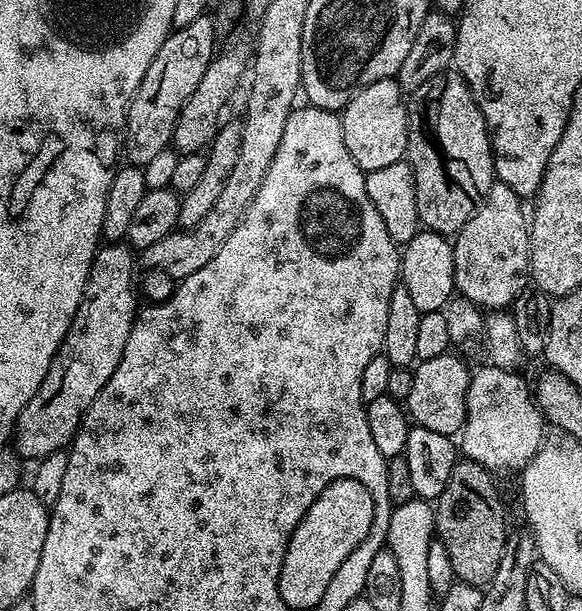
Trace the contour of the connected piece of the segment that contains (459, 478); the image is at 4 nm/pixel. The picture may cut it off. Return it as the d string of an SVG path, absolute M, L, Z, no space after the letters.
M457 459L442 494L434 501L434 532L446 546L446 554L450 554L456 580L481 590L487 588L498 570L498 562L502 562L510 531L510 525L504 521L504 504L492 477L493 473L485 465Z

